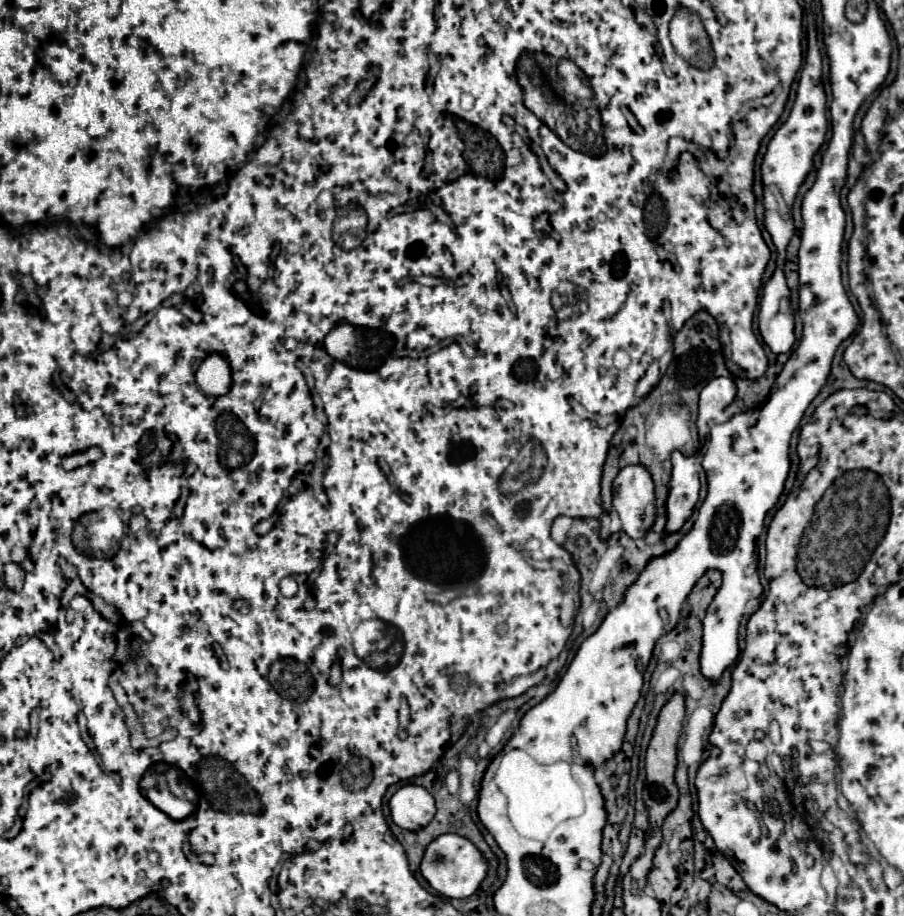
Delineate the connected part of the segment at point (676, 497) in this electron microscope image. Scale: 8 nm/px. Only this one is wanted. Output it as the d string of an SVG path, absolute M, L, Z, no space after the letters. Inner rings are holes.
M674 451L670 457L672 473L670 493L668 493L668 531L674 533L682 527L682 523L692 515L692 509L698 501L700 479L696 468L696 457L686 457Z

